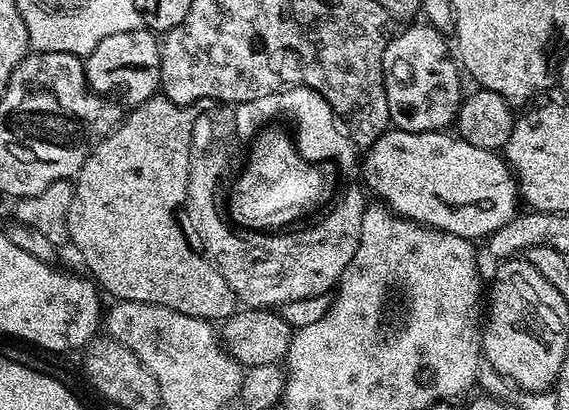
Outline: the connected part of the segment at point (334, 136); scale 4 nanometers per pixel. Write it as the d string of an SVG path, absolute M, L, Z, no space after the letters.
M292 85L283 87L279 92L271 92L263 95L260 99L249 100L234 106L234 115L231 115L231 122L234 136L250 142L260 134L266 126L265 120L273 119L277 114L293 116L297 123L297 133L293 138L300 155L309 163L322 165L332 162L338 172L351 172L356 163L358 166L359 151L349 136L339 126L333 108L317 91L305 85Z

